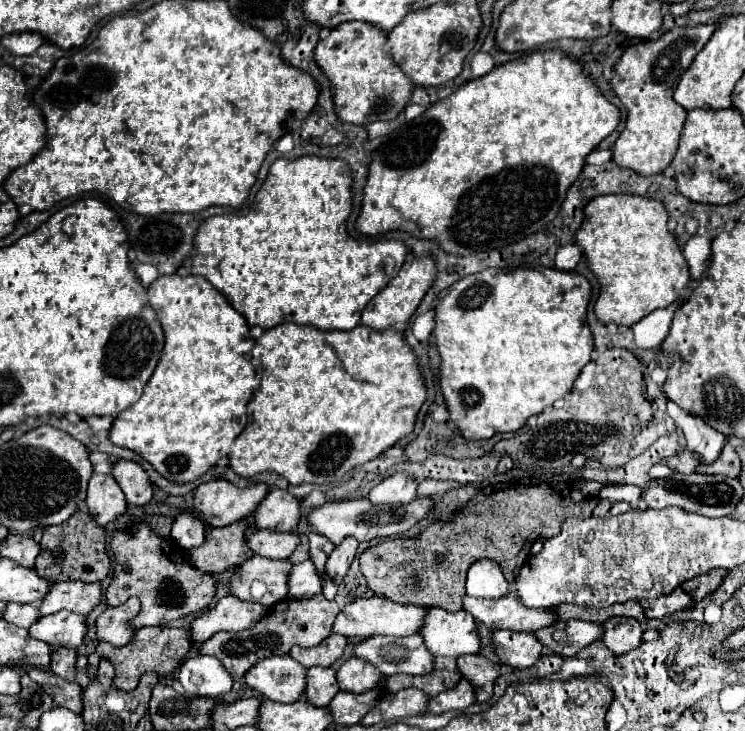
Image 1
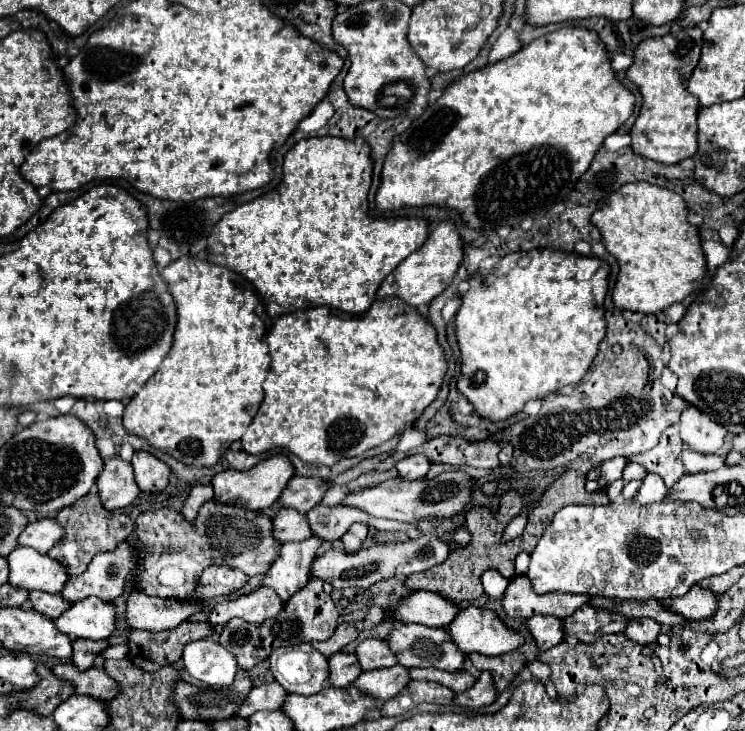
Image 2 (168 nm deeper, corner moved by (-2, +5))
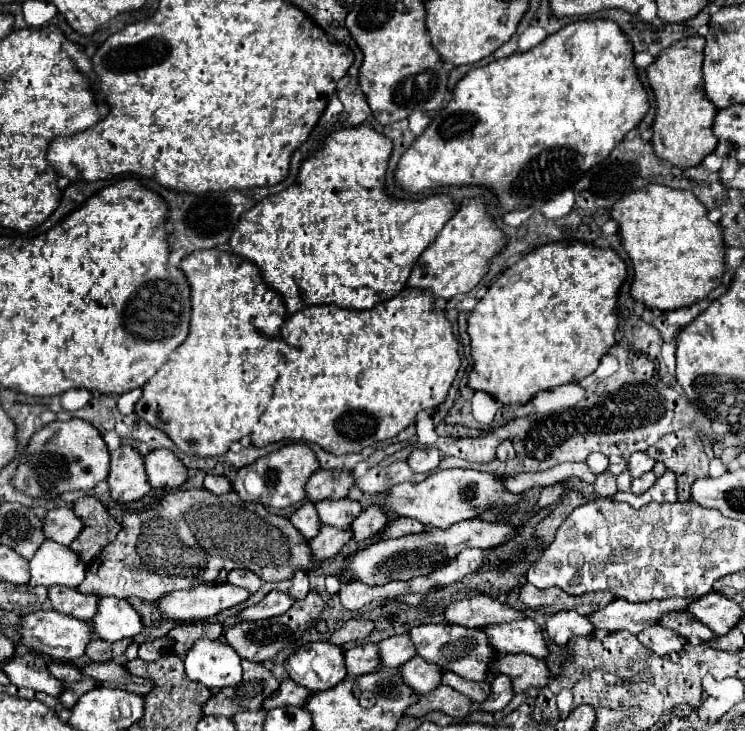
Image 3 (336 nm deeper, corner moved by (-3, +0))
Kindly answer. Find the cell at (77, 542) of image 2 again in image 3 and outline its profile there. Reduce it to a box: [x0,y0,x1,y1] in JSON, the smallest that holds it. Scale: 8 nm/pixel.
[69,496,121,562]

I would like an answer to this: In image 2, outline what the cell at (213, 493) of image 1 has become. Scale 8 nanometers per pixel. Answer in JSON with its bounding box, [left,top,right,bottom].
[212,455,294,511]

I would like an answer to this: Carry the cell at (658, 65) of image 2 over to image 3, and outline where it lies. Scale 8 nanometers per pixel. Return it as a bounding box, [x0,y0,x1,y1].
[647,36,717,168]

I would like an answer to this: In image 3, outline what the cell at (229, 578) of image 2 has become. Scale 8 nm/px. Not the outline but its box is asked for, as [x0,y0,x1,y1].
[227,568,261,594]

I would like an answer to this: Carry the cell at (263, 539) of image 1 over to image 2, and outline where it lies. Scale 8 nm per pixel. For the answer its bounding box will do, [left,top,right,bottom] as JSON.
[274,507,312,543]

